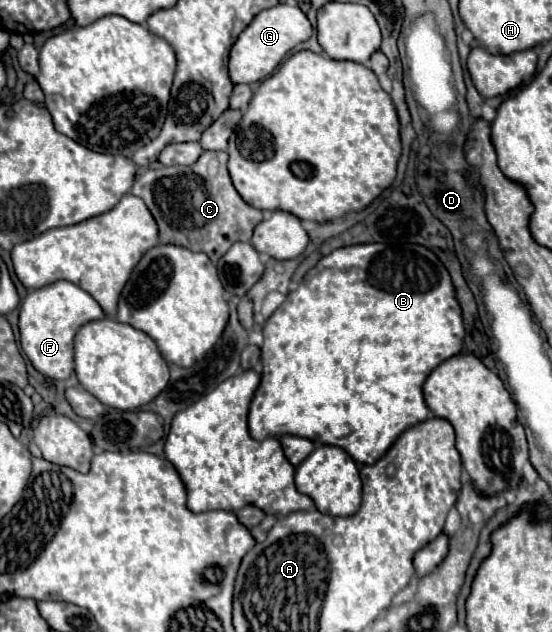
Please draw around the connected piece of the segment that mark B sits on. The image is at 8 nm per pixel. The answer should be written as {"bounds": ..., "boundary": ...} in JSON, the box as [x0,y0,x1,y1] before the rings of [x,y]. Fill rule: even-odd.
{"bounds":[249,243,463,463],"boundary":[[[363,243],[341,247],[329,255],[325,255],[313,269],[307,271],[303,281],[295,291],[287,295],[283,305],[267,319],[263,327],[263,377],[261,385],[251,401],[249,411],[249,433],[253,439],[261,441],[265,437],[281,437],[281,435],[297,435],[311,439],[317,445],[337,445],[345,449],[357,463],[375,463],[385,455],[385,451],[395,443],[395,439],[409,427],[429,419],[429,407],[423,401],[423,383],[429,373],[443,361],[459,355],[463,351],[463,313],[461,305],[455,297],[455,287],[451,281],[449,271],[437,259],[437,255],[423,247],[423,245],[407,245],[407,247],[393,247],[385,243]]]}

